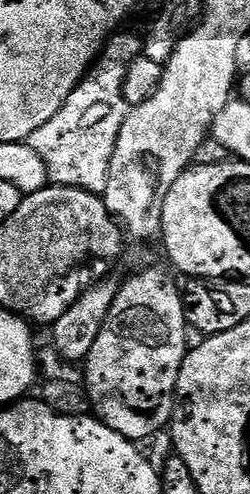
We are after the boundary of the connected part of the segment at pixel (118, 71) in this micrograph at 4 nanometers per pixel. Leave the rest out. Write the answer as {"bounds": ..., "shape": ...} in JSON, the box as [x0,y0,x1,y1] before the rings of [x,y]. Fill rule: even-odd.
{"bounds":[27,32,144,195],"shape":[[[123,32],[112,34],[100,57],[70,93],[61,111],[27,140],[41,155],[47,167],[48,178],[54,184],[77,186],[100,195],[107,190],[109,167],[129,112],[124,97],[125,79],[129,67],[144,54],[144,38],[140,34],[137,36]]]}

